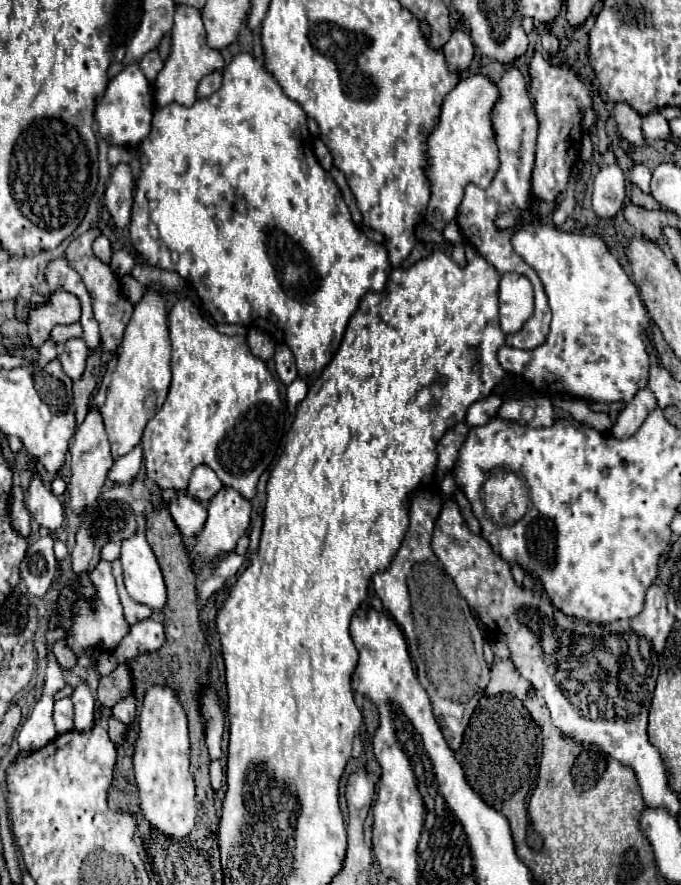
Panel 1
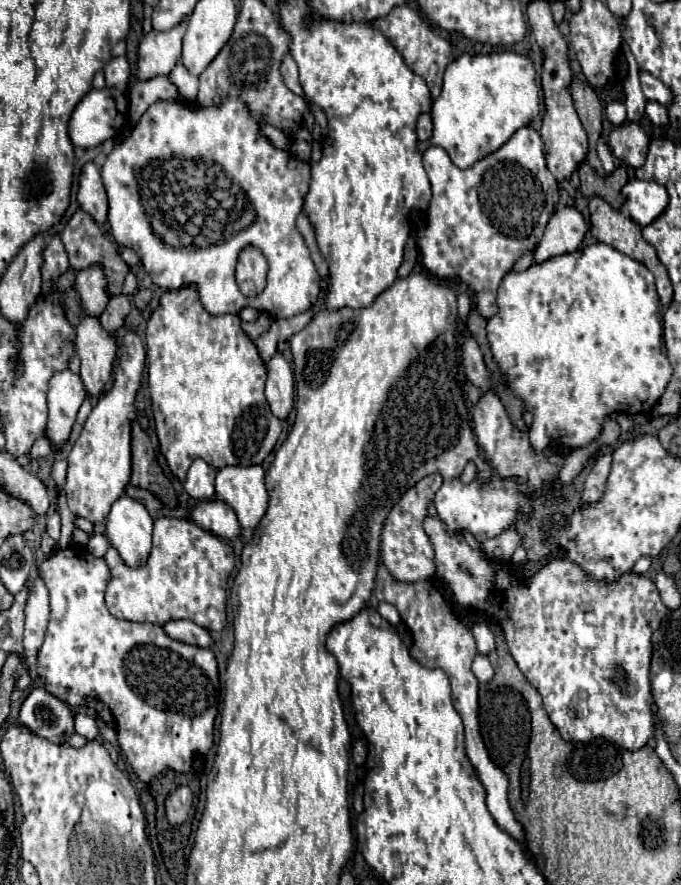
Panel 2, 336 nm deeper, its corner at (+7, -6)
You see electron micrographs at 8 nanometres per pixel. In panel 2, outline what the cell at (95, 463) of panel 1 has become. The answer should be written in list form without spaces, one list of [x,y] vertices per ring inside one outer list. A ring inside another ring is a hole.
[[[84,318],[76,332],[76,352],[82,360],[80,378],[90,400],[96,402],[110,380],[116,342],[112,334],[100,326],[98,318]]]

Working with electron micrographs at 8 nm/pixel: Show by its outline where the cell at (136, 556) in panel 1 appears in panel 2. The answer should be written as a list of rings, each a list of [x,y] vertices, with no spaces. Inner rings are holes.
[[[122,496],[106,518],[106,536],[126,566],[144,566],[152,548],[152,518],[140,502]]]

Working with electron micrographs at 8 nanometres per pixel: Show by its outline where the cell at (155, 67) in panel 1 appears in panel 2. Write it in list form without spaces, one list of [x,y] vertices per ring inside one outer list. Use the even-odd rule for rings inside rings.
[[[126,56],[112,58],[112,62],[104,68],[104,74],[106,74],[106,86],[108,88],[126,90],[128,78],[130,78],[130,64],[128,64]]]

